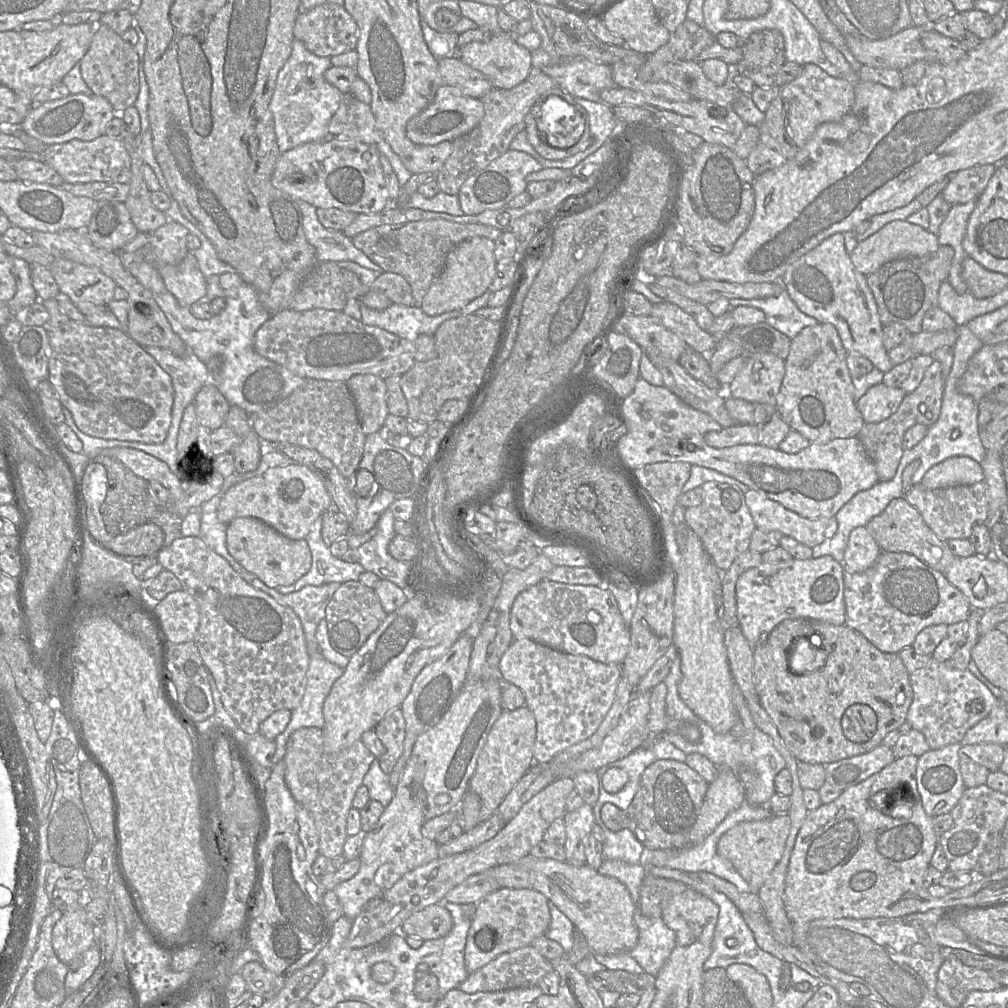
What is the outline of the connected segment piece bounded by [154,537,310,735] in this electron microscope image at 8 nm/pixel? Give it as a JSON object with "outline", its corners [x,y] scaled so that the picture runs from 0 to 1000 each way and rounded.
{"outline":[[[197,533],[174,535],[153,554],[163,565],[172,568],[179,576],[181,585],[194,595],[198,619],[192,637],[202,660],[214,677],[223,703],[236,720],[245,729],[253,729],[257,727],[259,717],[273,705],[295,702],[303,687],[308,658],[303,629],[295,609],[288,602],[277,599],[263,587],[246,579]]]}

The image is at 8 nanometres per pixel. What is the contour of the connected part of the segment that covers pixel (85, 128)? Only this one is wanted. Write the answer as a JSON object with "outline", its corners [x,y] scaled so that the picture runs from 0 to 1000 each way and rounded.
{"outline":[[[68,93],[58,99],[33,104],[19,126],[44,144],[60,143],[73,138],[91,140],[104,133],[106,123],[115,115],[109,101],[93,93]]]}

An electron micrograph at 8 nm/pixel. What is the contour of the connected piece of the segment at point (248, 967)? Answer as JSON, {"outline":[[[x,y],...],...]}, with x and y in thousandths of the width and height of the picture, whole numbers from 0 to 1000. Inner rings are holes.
{"outline":[[[247,954],[239,961],[244,983],[258,987],[262,992],[273,989],[281,980],[283,968],[265,962],[259,954]]]}

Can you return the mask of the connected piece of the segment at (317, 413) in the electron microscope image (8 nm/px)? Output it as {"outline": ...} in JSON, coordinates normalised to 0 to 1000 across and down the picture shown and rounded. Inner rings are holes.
{"outline":[[[303,376],[290,391],[272,404],[247,411],[251,427],[264,442],[288,440],[313,446],[327,456],[342,474],[347,473],[360,451],[360,431],[352,398],[342,379]]]}

